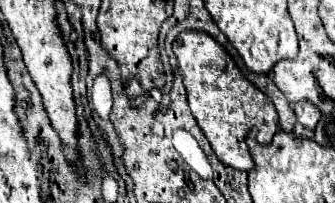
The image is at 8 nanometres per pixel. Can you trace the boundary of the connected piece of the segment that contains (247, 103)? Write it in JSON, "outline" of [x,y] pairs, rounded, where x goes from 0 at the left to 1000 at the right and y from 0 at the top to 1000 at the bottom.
{"outline":[[[555,148],[531,167],[513,217],[513,246],[543,345],[567,542],[609,670],[621,680],[639,759],[657,798],[704,837],[740,847],[758,818],[740,719],[728,700],[740,640],[770,640],[764,680],[776,709],[806,709],[812,670],[830,650],[830,562],[812,493],[728,384],[687,266],[615,158]]]}

